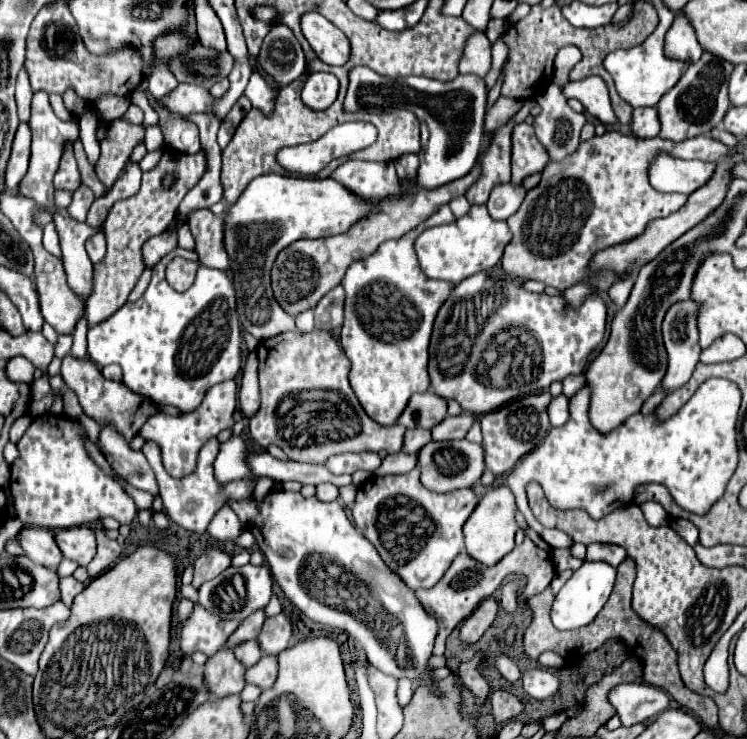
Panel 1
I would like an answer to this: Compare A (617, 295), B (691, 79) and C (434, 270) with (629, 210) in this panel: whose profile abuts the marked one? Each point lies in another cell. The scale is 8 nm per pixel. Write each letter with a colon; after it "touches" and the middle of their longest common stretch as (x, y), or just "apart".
A: touches (612, 284)
B: touches (682, 140)
C: touches (507, 243)

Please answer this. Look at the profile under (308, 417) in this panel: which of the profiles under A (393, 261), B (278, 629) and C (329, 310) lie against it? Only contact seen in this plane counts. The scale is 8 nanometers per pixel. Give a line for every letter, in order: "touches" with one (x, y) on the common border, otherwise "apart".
A: touches (355, 393)
B: apart
C: touches (323, 329)

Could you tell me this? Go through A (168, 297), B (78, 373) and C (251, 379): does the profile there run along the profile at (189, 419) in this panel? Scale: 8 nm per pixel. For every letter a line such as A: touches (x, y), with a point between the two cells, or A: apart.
A: touches (207, 391)
B: touches (148, 420)
C: touches (237, 397)

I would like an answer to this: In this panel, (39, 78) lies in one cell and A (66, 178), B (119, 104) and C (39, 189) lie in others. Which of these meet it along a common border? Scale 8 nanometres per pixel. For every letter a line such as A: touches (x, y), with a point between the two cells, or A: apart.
A: apart
B: touches (110, 94)
C: touches (43, 90)

